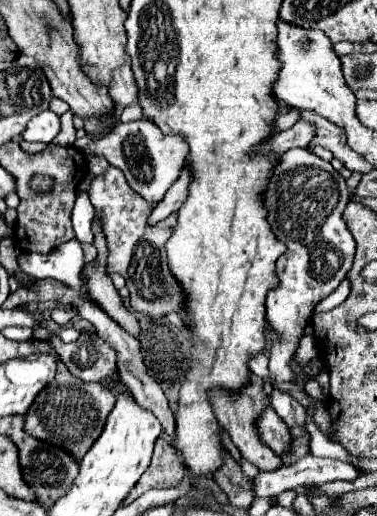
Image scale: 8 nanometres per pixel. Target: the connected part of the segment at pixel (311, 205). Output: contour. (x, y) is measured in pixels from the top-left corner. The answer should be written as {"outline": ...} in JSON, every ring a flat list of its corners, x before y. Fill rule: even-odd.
{"outline":[[289,148,281,154,277,166,273,168,269,176,267,190,263,194,263,204,267,208,267,222,279,242,287,246,285,254,279,256,275,266,275,276,279,278,279,284,267,292,267,322,281,334,281,340,273,344,269,352,269,372,273,382,289,382,293,380,293,372,289,368,289,360,293,352,297,350,299,338,303,336,305,326,309,324,311,310,315,304,323,298,327,298,347,276,353,256,355,256,355,240,351,236,351,230,347,226,347,220,343,218,345,206,351,198,345,178,333,170,331,162,315,156,307,148]]}

